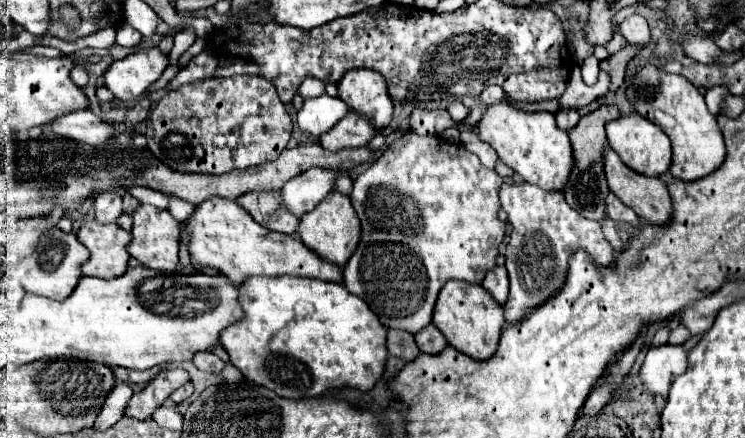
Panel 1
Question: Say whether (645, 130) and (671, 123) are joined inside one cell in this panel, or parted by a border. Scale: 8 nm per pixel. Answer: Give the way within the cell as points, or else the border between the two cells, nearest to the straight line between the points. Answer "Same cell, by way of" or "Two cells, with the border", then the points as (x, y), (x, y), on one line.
Two cells, with the border (635, 111), (650, 120), (650, 122), (654, 122), (655, 125), (661, 127), (668, 135), (672, 149), (672, 163), (668, 174)

